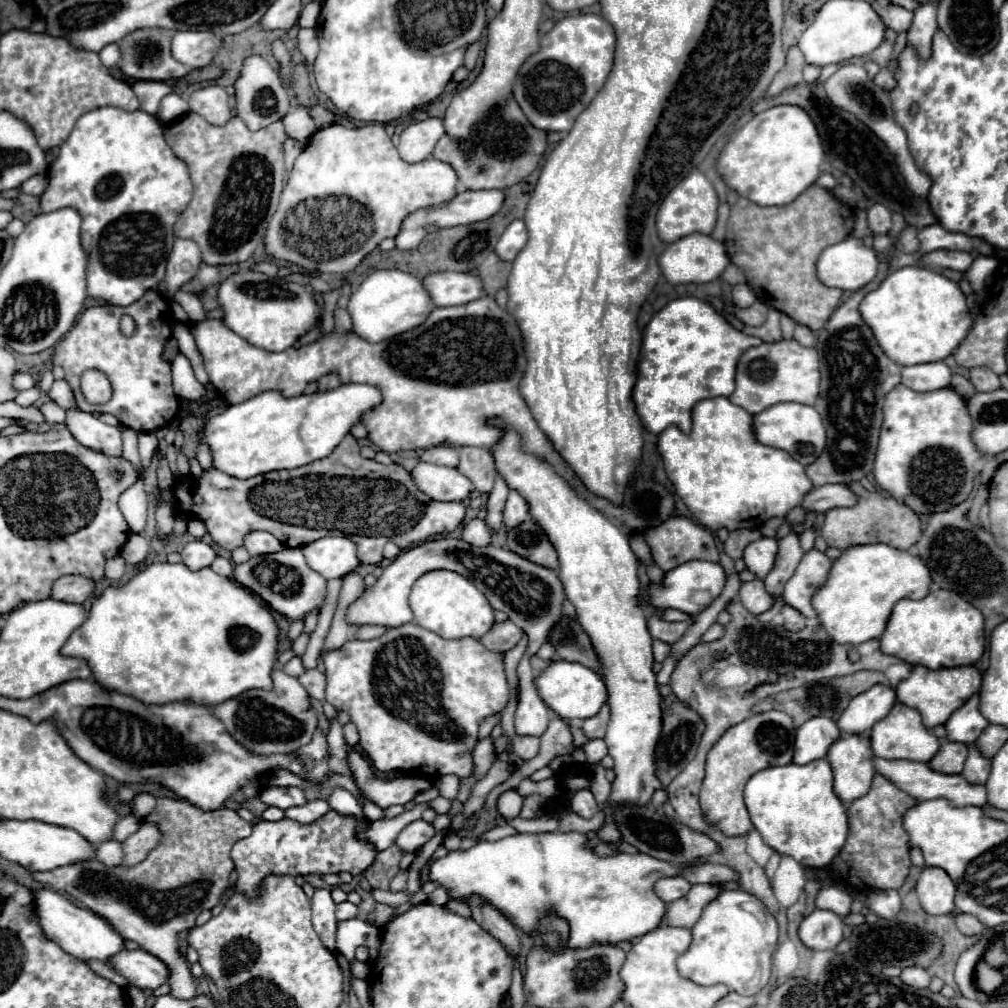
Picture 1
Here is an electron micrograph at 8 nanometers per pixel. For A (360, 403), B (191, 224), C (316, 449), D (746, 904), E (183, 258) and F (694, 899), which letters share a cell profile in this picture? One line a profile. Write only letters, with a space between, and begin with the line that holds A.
A C
B
D
E
F

